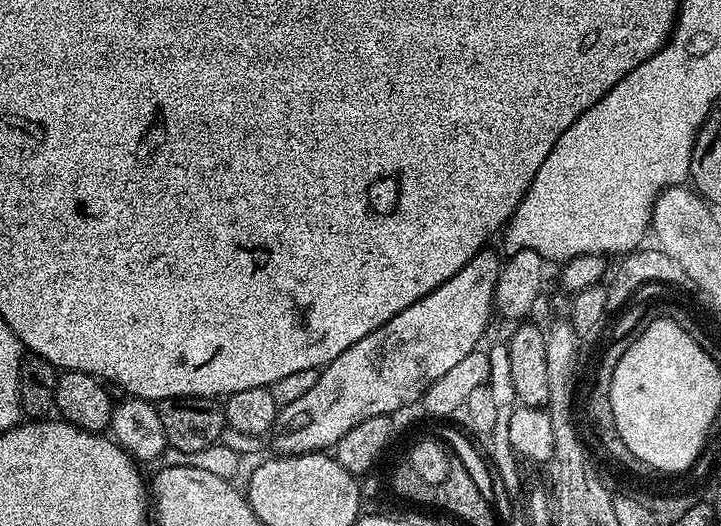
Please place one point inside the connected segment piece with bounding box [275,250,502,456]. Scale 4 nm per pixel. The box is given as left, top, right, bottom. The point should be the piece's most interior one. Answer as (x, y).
(400, 360)

